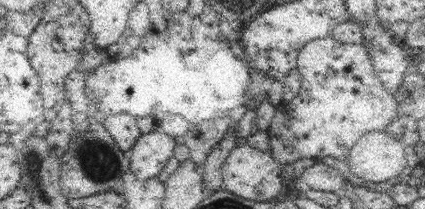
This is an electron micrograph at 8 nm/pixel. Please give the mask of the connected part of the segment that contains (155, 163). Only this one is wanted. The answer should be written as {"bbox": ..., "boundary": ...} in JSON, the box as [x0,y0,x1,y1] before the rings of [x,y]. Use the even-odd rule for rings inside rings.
{"bbox":[130,129,163,180],"boundary":[[[152,129],[151,133],[149,130],[143,132],[130,149],[130,171],[140,180],[160,177],[163,174],[159,173],[161,171],[161,153],[157,151],[157,147],[161,147],[161,129]]]}

